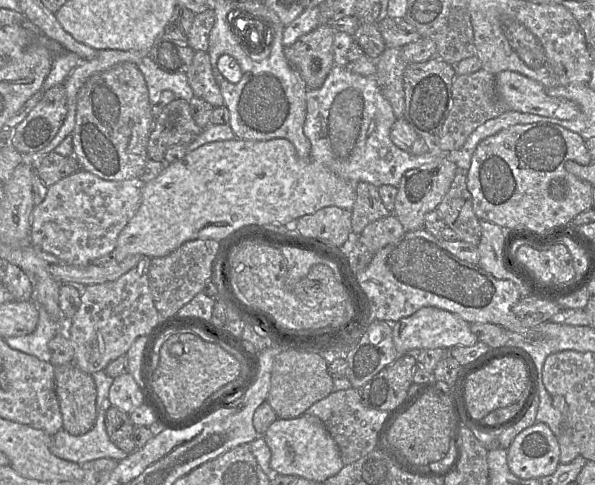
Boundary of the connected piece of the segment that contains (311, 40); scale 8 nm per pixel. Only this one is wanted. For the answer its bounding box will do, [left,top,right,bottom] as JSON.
[284,25,335,90]

